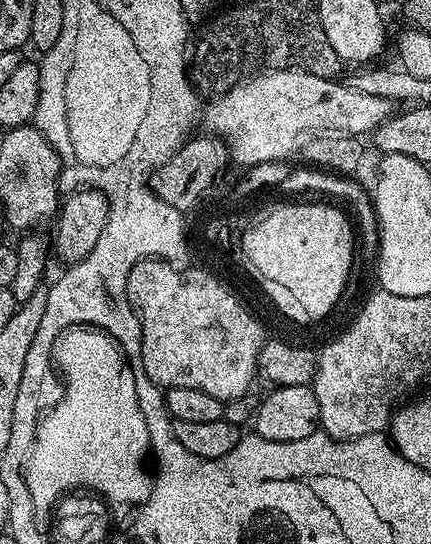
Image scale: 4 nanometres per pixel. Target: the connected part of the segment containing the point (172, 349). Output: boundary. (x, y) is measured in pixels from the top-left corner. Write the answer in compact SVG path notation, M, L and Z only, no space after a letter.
M141 260L132 266L132 274L128 274L126 293L130 305L140 313L142 361L146 377L151 382L163 390L180 386L188 386L188 390L204 390L204 394L212 394L212 398L223 402L251 391L250 383L256 380L258 370L258 326L214 280L199 275L199 272L179 274L166 265Z

